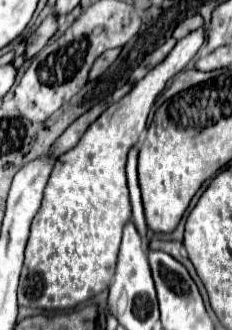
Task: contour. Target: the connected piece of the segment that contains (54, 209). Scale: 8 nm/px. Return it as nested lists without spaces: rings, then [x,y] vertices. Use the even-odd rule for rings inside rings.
[[[198,28],[182,38],[174,50],[134,88],[88,126],[80,142],[62,154],[44,190],[44,200],[32,220],[30,240],[18,286],[18,306],[62,310],[88,302],[110,286],[114,276],[122,228],[130,220],[130,198],[126,186],[126,154],[139,142],[146,128],[148,112],[166,82],[184,70],[204,44],[204,30]]]

